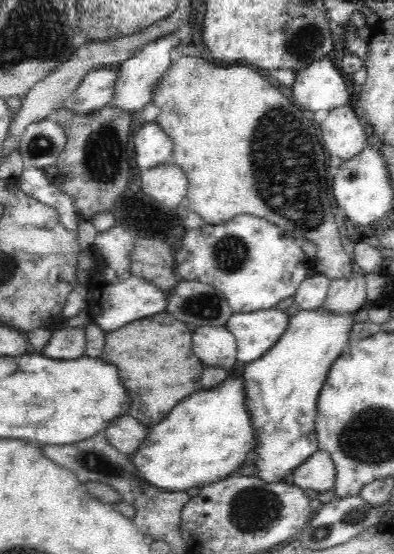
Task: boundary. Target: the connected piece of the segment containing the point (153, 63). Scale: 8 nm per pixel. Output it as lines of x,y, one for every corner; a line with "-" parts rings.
174,31
148,43
142,50
133,55
132,58
120,63
118,78
116,78
116,94
112,96
110,104
116,105
116,108
124,109
124,112
132,113
138,109
142,110
144,106
151,102
151,96
154,88
156,88
156,83
167,72
168,67
173,61
170,54
179,44
179,31

